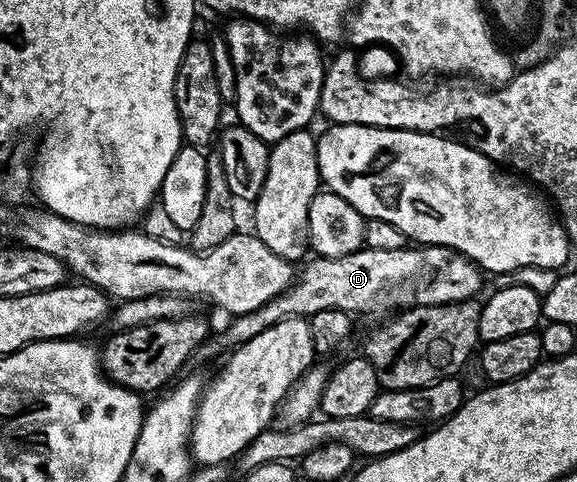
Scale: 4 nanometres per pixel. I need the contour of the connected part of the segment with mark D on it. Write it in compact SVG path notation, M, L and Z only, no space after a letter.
M364 246L353 254L345 254L345 258L320 256L308 259L303 266L303 273L300 276L298 273L297 279L287 291L249 314L234 317L227 332L221 333L216 340L211 338L204 342L199 347L198 359L211 360L218 352L226 353L240 348L245 342L257 338L261 330L282 320L309 318L321 310L345 310L358 314L390 292L393 299L411 299L416 305L452 304L458 300L478 297L479 287L483 284L478 264L460 252L454 252L452 248L434 246L408 246L392 252Z

